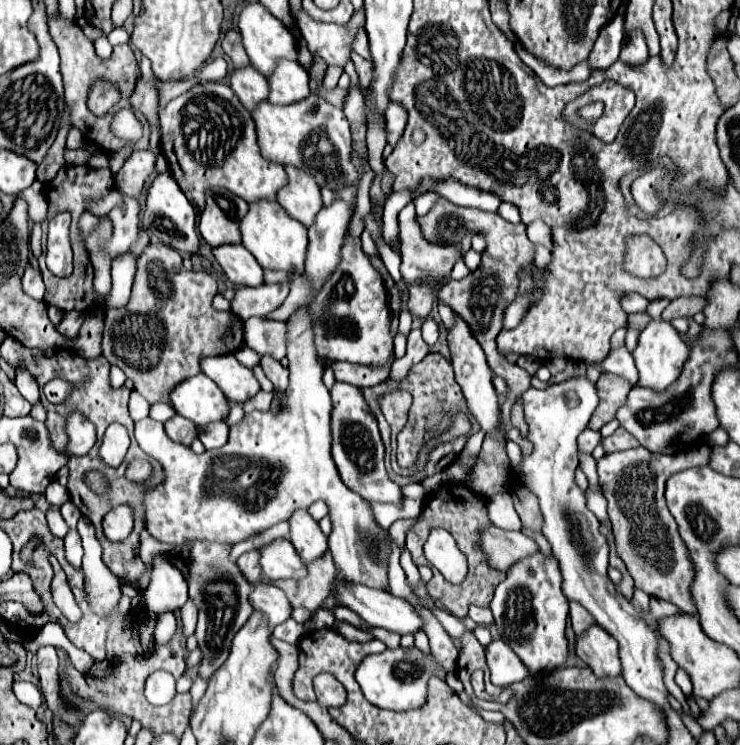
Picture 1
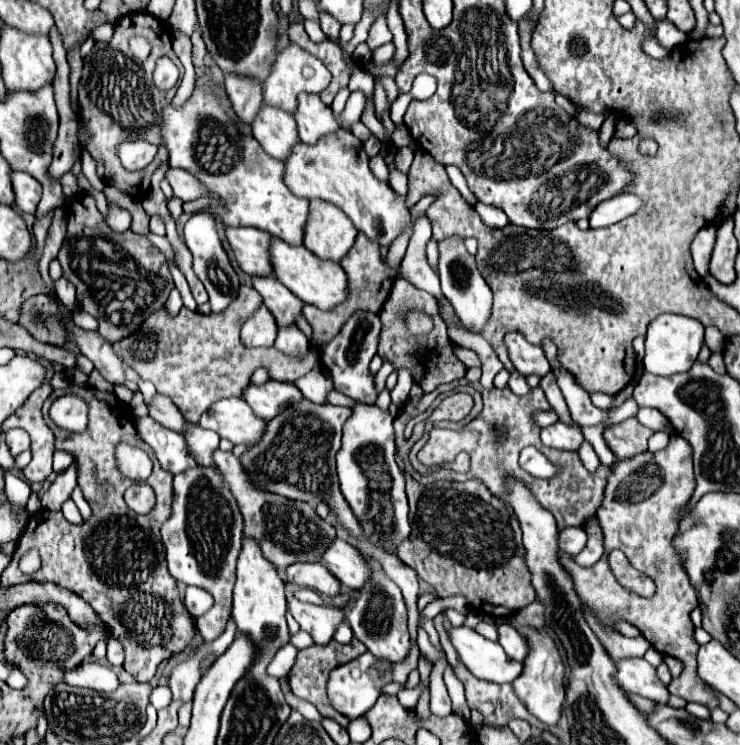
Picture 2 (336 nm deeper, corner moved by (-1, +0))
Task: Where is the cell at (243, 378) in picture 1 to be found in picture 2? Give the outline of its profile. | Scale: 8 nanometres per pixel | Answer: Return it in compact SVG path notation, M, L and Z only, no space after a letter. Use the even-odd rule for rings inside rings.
M268 381L260 387L250 385L244 393L244 399L260 419L270 421L290 403L300 403L304 397L300 395L300 389L294 383Z

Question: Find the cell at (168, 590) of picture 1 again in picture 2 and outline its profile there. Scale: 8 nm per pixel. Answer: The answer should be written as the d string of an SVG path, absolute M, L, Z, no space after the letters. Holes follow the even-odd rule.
M188 587L184 603L192 617L200 617L214 605L214 597L208 591L202 591L200 587Z

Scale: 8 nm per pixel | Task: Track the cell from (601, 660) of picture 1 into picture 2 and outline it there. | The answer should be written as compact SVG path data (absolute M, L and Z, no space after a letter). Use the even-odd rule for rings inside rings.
M622 659L616 661L616 667L618 667L616 677L618 683L622 683L622 689L652 699L656 703L668 703L670 691L658 679L656 669L650 663L646 663L646 659Z

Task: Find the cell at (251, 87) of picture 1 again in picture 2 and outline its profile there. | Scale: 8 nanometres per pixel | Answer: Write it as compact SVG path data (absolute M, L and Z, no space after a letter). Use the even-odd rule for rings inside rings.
M270 105L260 107L252 123L252 135L262 145L262 149L278 161L286 161L294 143L300 143L294 117Z

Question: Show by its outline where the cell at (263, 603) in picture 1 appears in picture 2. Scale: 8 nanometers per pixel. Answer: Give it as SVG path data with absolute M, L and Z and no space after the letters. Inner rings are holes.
M294 597L288 601L288 609L294 615L296 623L302 627L302 631L312 635L316 645L330 643L334 639L334 633L336 633L338 625L344 621L342 619L342 609L302 603Z

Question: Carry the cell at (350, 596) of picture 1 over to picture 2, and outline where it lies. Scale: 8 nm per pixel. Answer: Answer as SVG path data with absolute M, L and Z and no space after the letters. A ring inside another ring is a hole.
M454 627L450 631L450 641L458 651L460 661L478 679L512 683L522 673L524 663L510 659L500 643L484 639L470 627Z

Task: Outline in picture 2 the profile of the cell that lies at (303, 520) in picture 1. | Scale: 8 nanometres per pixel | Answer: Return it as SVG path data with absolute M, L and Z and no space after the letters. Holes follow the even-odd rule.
M336 539L326 553L322 555L322 563L328 571L350 591L358 591L366 579L370 579L370 563L360 555L360 551L348 545L342 539Z

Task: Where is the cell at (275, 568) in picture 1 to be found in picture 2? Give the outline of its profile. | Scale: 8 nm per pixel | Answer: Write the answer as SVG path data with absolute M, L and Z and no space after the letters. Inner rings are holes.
M294 563L286 569L288 581L296 583L300 587L316 589L324 595L338 595L340 583L330 575L330 571L322 563Z

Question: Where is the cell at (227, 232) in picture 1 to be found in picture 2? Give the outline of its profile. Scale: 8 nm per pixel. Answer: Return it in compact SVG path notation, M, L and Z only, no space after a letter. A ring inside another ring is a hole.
M228 227L226 237L242 271L262 277L272 275L268 251L272 235L266 235L266 231L258 231L254 227Z

